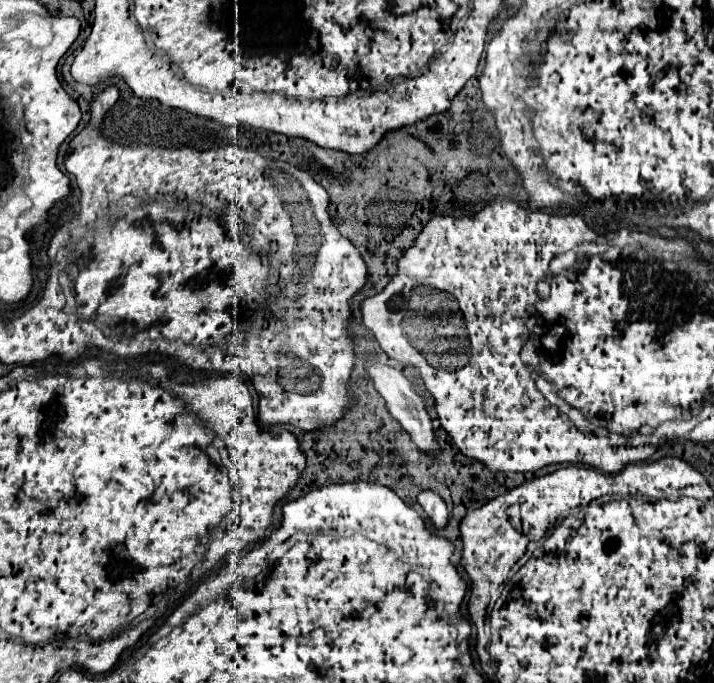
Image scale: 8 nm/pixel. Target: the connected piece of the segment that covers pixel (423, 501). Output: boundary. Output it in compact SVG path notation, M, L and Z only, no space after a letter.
M432 490L420 492L418 494L418 504L432 518L432 522L434 522L436 528L444 528L446 526L446 522L448 522L448 510L446 510L444 500L436 492L432 492Z

